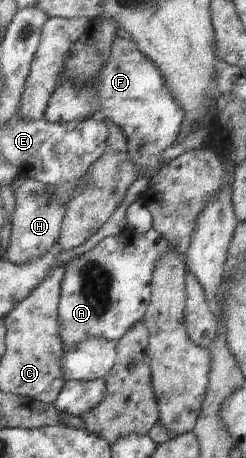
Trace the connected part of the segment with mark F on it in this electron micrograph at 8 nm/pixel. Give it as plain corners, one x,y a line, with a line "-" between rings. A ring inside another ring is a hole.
120,31
113,43
110,60
102,70
91,81
85,83
73,81
67,77
63,78
51,97
45,116
52,123
101,118
120,126
123,130
123,136
127,138
127,156
129,156
130,162
136,166
141,175
151,180
169,164
165,152
167,149
175,147
175,140
179,136
186,112
168,89
158,64
143,54
139,50
139,45
130,36

